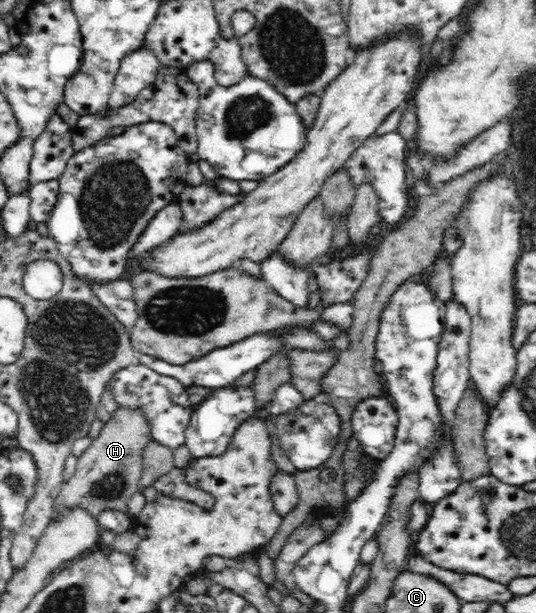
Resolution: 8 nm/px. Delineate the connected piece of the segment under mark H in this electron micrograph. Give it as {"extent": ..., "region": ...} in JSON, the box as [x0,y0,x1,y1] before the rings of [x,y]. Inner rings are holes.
{"extent":[53,408,151,518],"region":[[[119,408],[113,417],[104,423],[99,437],[93,440],[91,446],[78,457],[73,475],[61,486],[57,495],[53,517],[57,517],[60,509],[74,509],[75,506],[87,509],[93,517],[98,518],[103,511],[118,510],[127,512],[128,501],[137,493],[141,477],[141,455],[151,442],[151,421],[144,419],[143,409]]]}

